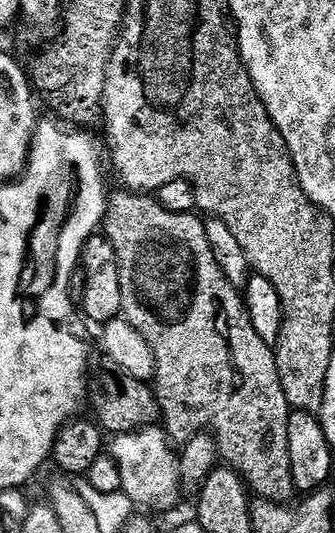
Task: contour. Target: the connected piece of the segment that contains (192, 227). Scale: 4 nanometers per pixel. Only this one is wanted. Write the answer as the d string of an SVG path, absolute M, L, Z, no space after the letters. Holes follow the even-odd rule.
M124 193L118 200L114 208L116 219L105 218L102 231L118 253L122 317L133 329L142 333L156 359L154 390L162 426L169 440L183 445L209 431L216 440L219 458L240 474L253 496L291 504L292 495L295 496L297 490L290 473L290 408L286 393L282 393L276 352L269 343L262 341L262 337L258 337L258 333L254 333L254 325L241 292L230 285L222 269L218 269L218 261L214 261L214 252L210 250L210 241L206 241L204 219L196 213L168 211L155 198L144 193ZM227 331L232 334L229 343L224 336Z

